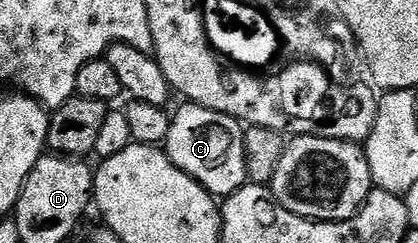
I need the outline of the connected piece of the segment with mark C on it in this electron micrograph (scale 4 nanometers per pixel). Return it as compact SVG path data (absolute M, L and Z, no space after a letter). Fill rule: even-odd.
M189 101L173 112L168 137L164 144L166 156L186 175L190 175L205 191L215 197L231 195L245 187L246 150L244 149L244 127L231 115L201 107Z

